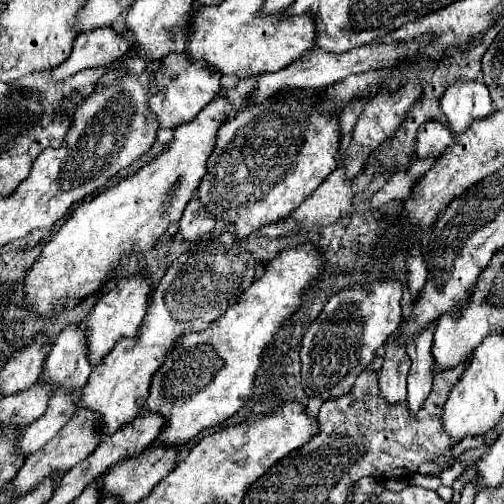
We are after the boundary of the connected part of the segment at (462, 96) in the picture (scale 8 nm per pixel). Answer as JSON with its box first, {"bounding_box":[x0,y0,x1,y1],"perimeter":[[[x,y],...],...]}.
{"bounding_box":[441,81,493,133],"perimeter":[[[483,81],[453,83],[445,91],[441,99],[441,107],[449,119],[449,127],[453,133],[463,133],[475,119],[493,113],[491,95]]]}

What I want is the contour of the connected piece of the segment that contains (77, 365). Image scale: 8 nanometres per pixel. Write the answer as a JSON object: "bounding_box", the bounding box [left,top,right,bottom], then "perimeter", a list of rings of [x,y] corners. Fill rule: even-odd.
{"bounding_box":[41,325,91,389],"perimeter":[[[67,325],[51,345],[41,379],[65,389],[83,387],[91,373],[87,355],[85,325]]]}

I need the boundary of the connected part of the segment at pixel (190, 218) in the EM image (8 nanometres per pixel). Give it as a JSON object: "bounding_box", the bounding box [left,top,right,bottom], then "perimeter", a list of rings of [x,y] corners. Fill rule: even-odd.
{"bounding_box":[179,195,215,241],"perimeter":[[[195,195],[187,203],[185,213],[183,213],[181,221],[179,221],[179,233],[191,241],[191,239],[201,237],[203,233],[209,233],[213,229],[213,225],[215,225],[215,217],[211,213],[207,213],[203,203]]]}

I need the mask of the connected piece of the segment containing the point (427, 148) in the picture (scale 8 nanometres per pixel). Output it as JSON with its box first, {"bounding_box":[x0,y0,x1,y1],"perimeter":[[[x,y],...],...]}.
{"bounding_box":[415,121,453,159],"perimeter":[[[427,121],[417,131],[415,151],[419,159],[439,157],[453,141],[453,133],[439,121]]]}

